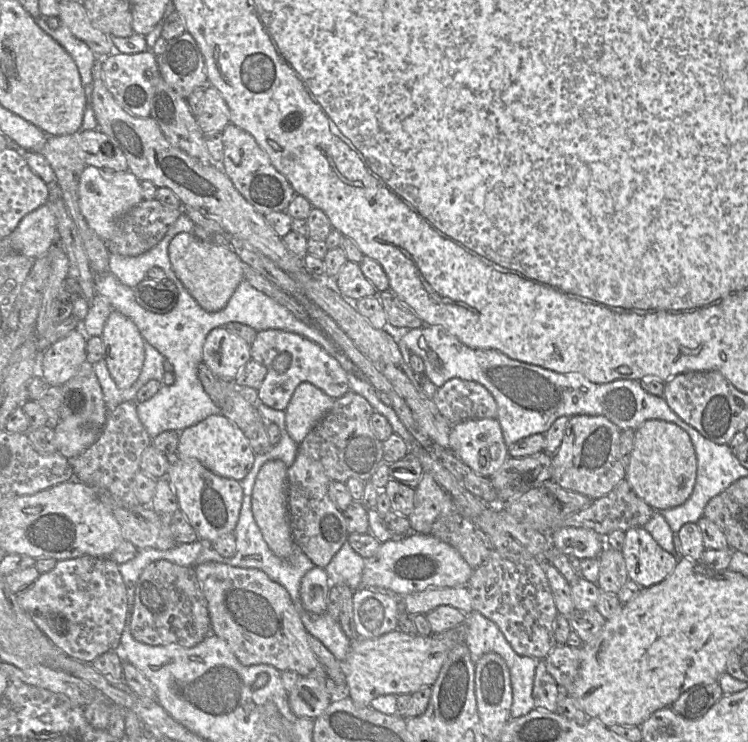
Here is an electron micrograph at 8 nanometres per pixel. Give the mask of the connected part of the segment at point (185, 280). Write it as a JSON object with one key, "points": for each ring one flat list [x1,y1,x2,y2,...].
{"points":[[179,233,170,242,168,254,173,271,188,293,207,312,218,312,244,280,243,263,232,248,207,243,192,233]]}

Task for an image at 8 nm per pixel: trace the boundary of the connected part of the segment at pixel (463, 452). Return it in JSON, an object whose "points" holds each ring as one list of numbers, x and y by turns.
{"points":[[496,418,467,420,453,425,449,449,483,477,491,477,509,458,509,448]]}

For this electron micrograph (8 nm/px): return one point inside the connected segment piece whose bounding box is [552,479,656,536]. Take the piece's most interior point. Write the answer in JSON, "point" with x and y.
{"point":[621,509]}

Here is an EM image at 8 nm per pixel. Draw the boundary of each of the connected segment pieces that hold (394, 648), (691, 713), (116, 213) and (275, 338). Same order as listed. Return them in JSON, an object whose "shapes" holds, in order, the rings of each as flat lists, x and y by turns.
{"shapes":[[[399,629,378,638,352,640,346,659,341,661,348,686,347,695,358,706,370,706,371,701,381,695,412,695,423,687,431,687,449,651,433,635,411,636]],[[719,682,699,684,682,693,671,708,688,719,699,719,723,696]],[[86,166,79,182,81,212,89,227,104,241,113,235,117,220,143,200,141,181,130,171,108,172]],[[277,329,259,331,251,344,251,359,263,365,267,374,258,391,266,406,285,411,298,385,311,383,325,394,337,399,350,391,348,374,340,363,320,345,293,332]]]}

